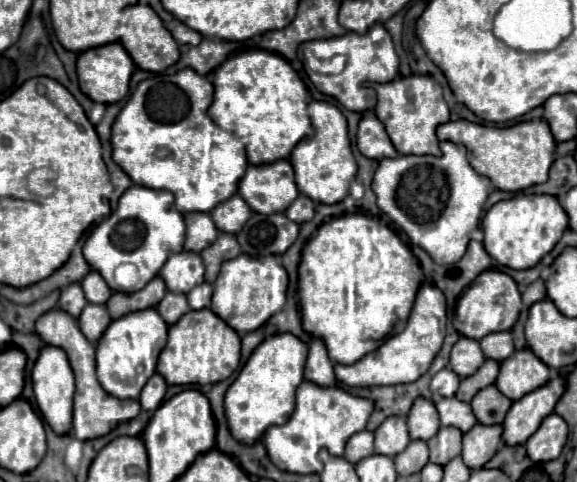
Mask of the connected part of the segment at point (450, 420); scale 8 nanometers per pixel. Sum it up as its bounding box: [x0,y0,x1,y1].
[436,398,478,432]

